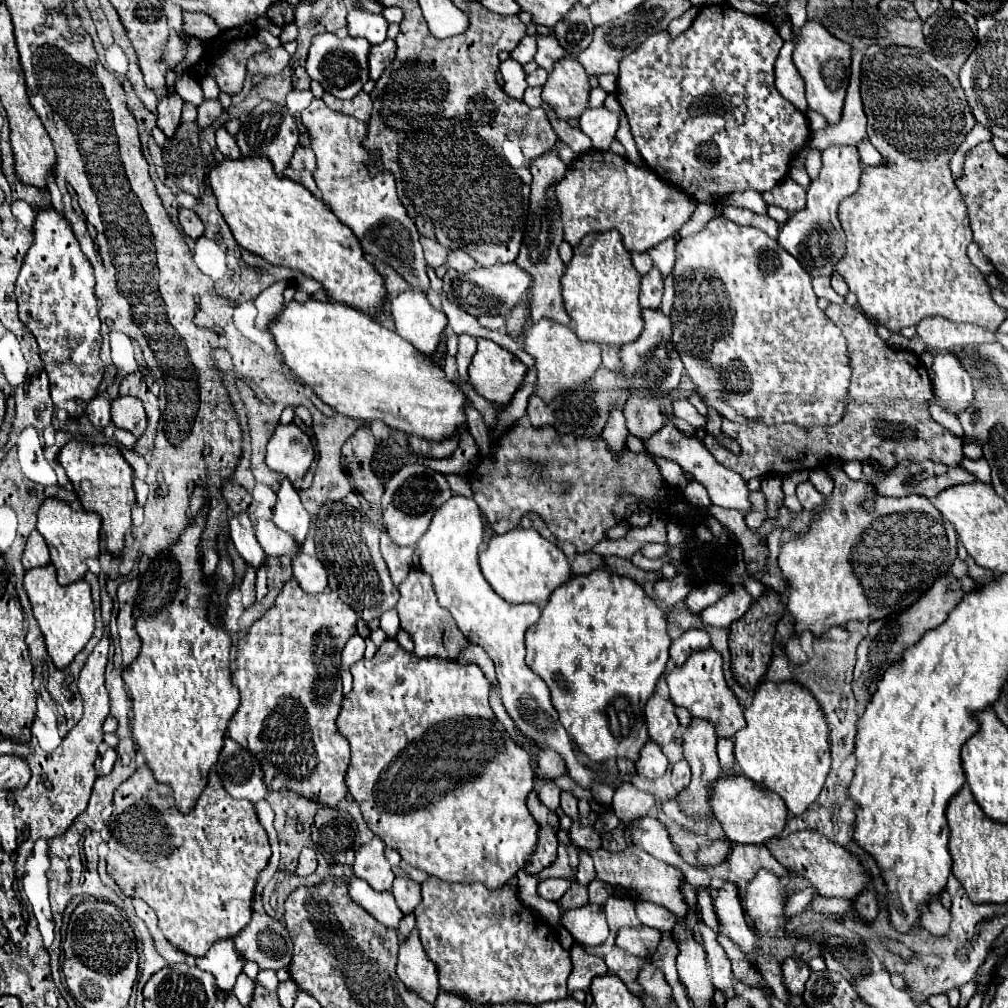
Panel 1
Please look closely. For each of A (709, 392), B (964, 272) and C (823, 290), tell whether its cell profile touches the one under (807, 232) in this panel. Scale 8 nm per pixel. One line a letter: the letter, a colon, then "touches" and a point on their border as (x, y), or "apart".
A: touches (794, 258)
B: touches (839, 220)
C: touches (821, 275)

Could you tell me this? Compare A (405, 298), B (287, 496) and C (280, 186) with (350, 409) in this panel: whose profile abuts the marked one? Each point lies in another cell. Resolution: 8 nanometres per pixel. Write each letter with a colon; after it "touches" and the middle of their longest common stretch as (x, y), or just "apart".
A: touches (410, 343)
B: apart
C: touches (351, 306)

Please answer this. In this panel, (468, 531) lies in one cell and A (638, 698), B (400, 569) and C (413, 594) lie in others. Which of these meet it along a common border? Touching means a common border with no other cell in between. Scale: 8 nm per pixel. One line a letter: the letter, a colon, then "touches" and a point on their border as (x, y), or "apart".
A: touches (545, 682)
B: touches (412, 557)
C: touches (441, 604)

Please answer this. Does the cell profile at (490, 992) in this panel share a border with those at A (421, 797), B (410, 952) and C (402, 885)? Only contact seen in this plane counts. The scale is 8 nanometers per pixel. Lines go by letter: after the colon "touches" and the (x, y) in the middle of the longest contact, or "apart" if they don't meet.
A: touches (470, 882)
B: touches (428, 957)
C: touches (420, 899)

